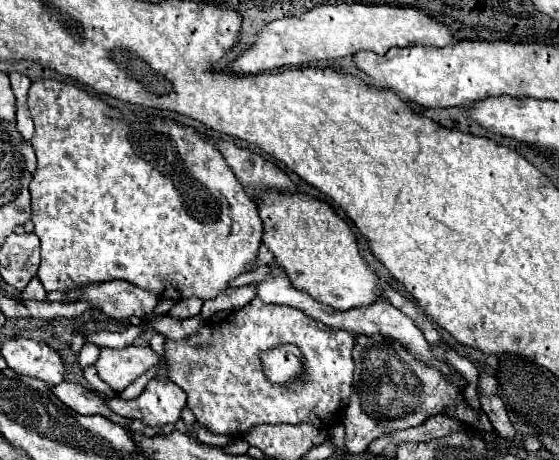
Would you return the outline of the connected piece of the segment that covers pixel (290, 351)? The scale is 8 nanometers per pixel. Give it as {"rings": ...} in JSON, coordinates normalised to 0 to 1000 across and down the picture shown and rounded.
{"rings":[[[496,752],[467,770],[470,813],[485,835],[513,835],[538,813],[542,770],[531,752]]]}

